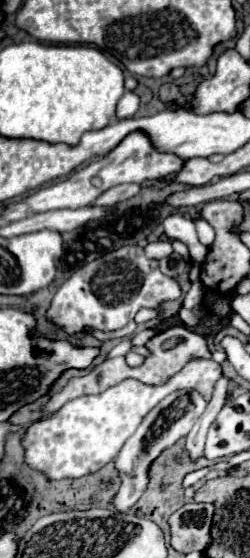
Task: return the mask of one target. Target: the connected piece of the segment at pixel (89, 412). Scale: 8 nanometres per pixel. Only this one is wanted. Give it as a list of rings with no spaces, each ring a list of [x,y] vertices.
[[[200,359],[188,363],[180,373],[172,375],[162,385],[146,385],[136,379],[124,379],[98,395],[82,395],[70,399],[56,413],[44,415],[26,427],[20,439],[24,447],[24,461],[28,467],[44,473],[50,481],[92,475],[118,455],[124,441],[136,431],[140,415],[148,415],[148,411],[168,393],[180,389],[196,389],[206,401],[210,401],[214,385],[222,377],[220,373],[220,363]]]

